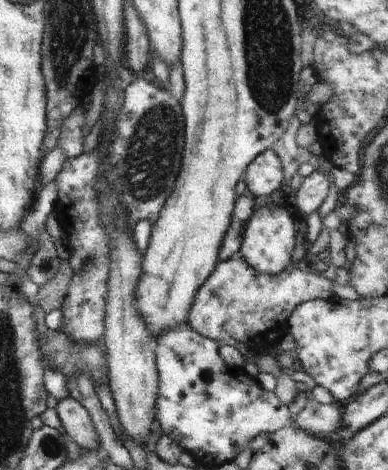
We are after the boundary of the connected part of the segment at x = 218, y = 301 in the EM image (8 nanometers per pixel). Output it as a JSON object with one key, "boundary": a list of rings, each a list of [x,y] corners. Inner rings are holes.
{"boundary":[[[242,255],[219,262],[214,272],[195,292],[188,313],[188,324],[202,336],[215,340],[231,356],[240,344],[254,342],[264,348],[278,344],[287,334],[287,320],[293,310],[306,301],[330,300],[334,282],[303,265],[290,264],[282,272],[270,276],[250,266]]]}

